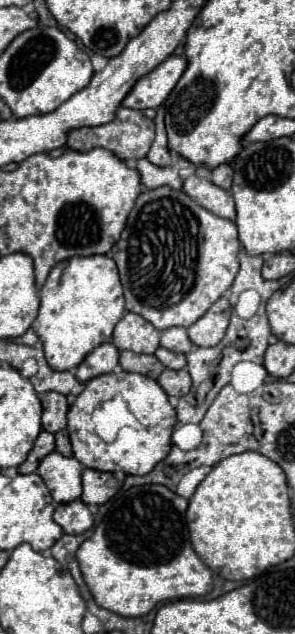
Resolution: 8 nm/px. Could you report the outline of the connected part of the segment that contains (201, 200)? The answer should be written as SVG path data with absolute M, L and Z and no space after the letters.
M190 175L184 183L184 193L188 197L192 197L200 207L204 207L206 211L230 219L234 221L236 217L236 209L234 209L234 199L230 191L224 191L220 187L216 187L212 181L208 181L206 177L200 175Z

